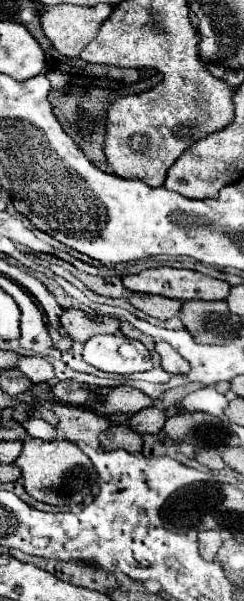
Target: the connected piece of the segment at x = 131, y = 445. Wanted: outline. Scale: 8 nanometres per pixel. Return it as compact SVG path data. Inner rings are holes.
M112 425L104 433L100 433L100 445L106 451L124 449L128 453L140 453L142 451L142 437L126 425Z

